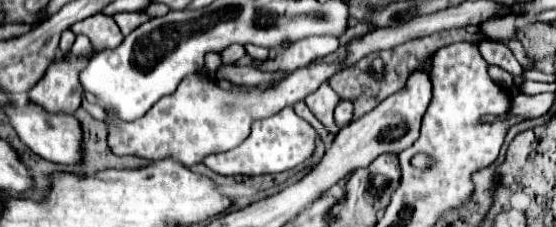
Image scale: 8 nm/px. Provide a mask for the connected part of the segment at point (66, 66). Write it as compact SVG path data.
M59 58L49 64L45 76L29 90L29 102L41 106L49 114L73 114L81 106L79 70L87 66L89 58Z

